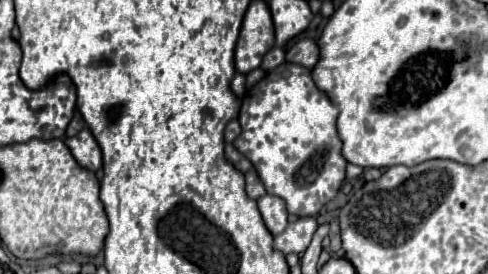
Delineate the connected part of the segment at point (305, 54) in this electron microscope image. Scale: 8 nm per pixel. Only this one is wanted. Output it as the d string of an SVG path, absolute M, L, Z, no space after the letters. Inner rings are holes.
M312 38L298 40L294 46L288 48L286 62L294 62L294 64L314 68L314 64L318 64L318 42Z

